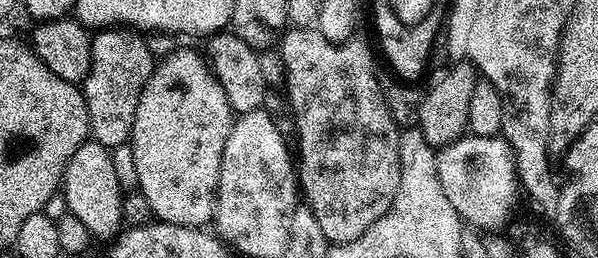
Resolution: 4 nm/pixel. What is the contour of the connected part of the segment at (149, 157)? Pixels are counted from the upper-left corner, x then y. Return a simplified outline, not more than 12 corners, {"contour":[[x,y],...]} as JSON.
{"contour":[[175,49],[130,146],[161,223],[216,209],[234,112],[205,56]]}

